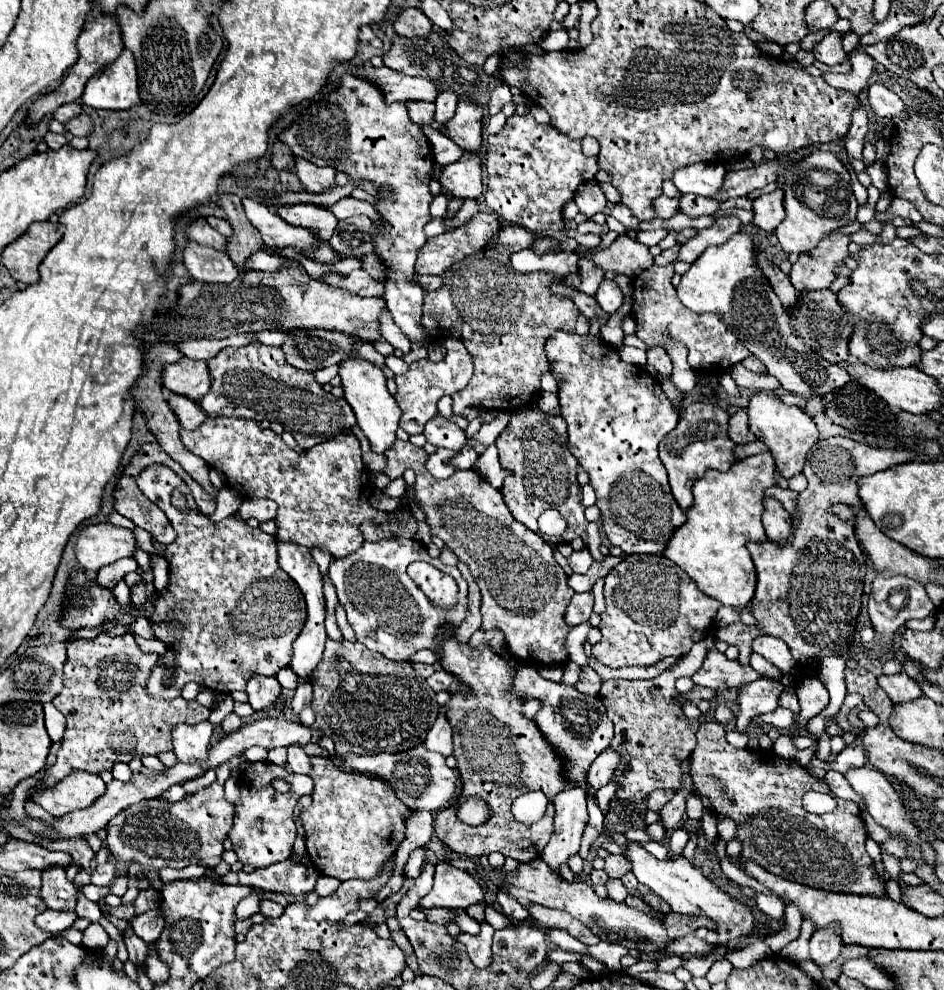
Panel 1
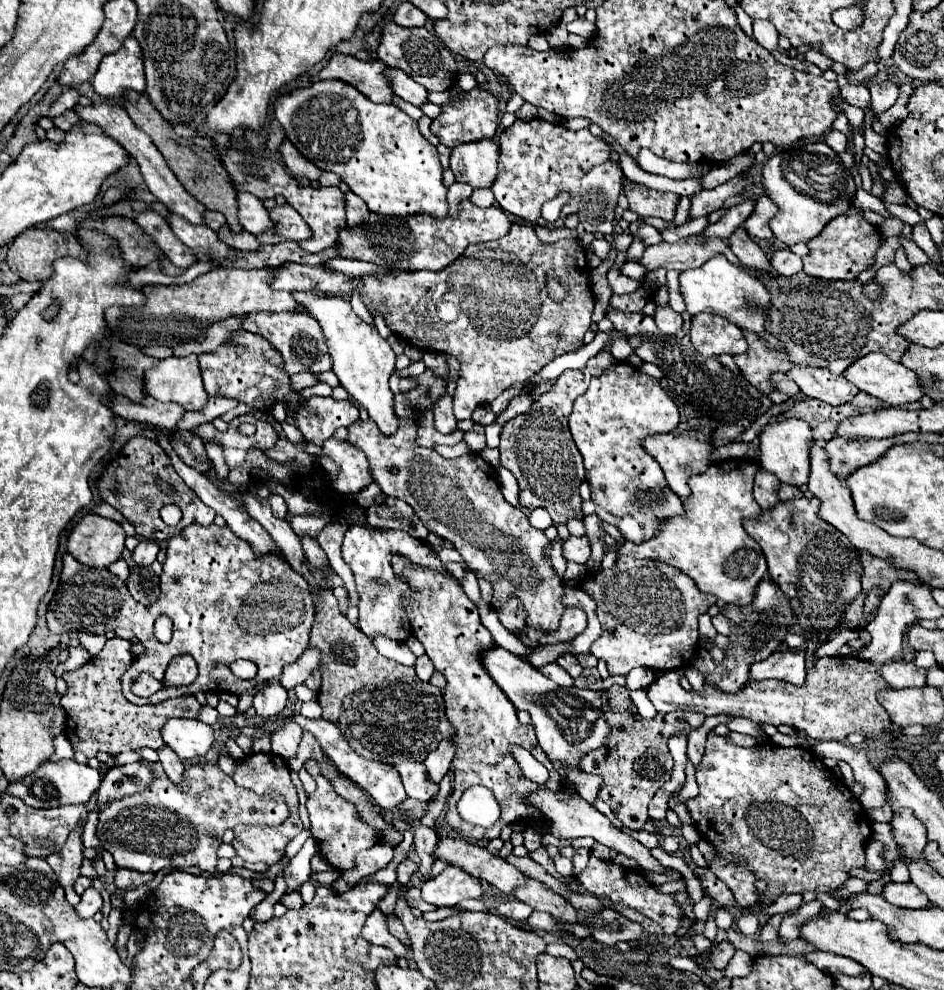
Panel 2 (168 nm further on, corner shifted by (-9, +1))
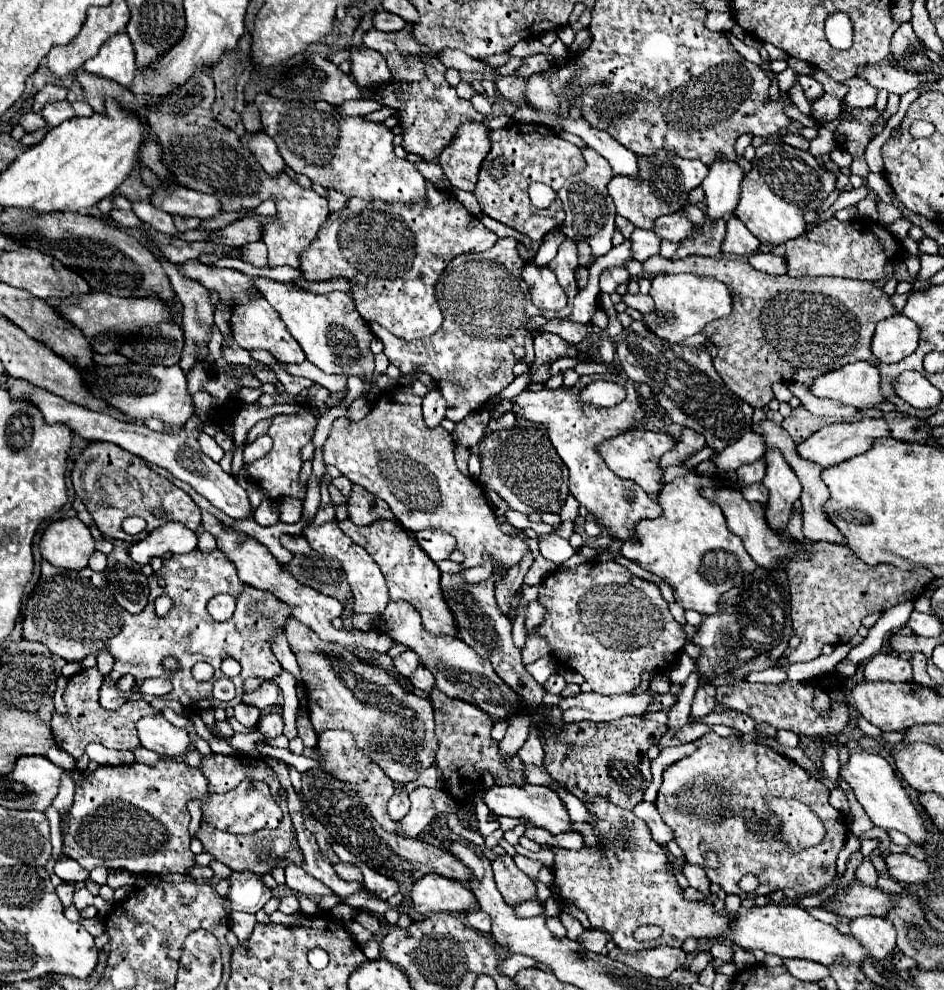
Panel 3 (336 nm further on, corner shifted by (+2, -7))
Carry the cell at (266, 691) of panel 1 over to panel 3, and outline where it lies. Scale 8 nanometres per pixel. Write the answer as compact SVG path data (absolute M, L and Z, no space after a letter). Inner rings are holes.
M239 703L235 707L235 719L245 725L245 727L257 727L259 719L261 719L261 711L255 709L253 705L247 705L247 703Z

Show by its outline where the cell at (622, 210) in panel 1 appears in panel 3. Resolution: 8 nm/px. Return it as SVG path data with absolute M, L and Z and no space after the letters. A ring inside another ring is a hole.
M655 153L655 157L639 157L639 163L643 169L639 177L617 175L609 181L607 189L615 201L617 213L641 229L653 229L657 217L681 209L687 203L687 193L699 187L709 173L709 167L701 161L683 161L681 157L673 157L673 153ZM649 177L653 177L653 187Z

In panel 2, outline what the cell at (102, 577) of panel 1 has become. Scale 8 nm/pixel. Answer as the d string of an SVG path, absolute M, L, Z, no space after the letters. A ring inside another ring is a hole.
M140 541L138 547L134 549L134 565L152 565L156 555L160 551L158 541Z

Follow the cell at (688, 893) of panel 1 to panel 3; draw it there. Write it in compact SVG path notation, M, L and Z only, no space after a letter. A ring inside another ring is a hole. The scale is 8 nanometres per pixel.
M493 785L491 789L485 791L483 801L487 803L487 807L497 813L497 815L505 815L505 817L517 817L523 819L535 827L541 827L545 831L549 831L551 835L561 835L561 833L569 833L575 831L573 823L569 819L567 807L561 801L561 797L549 789L549 787L539 787L539 785L523 785L523 787L515 787L515 785Z

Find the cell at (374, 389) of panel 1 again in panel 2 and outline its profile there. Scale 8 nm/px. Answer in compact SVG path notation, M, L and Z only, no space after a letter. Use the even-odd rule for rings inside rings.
M294 291L292 293L298 305L302 305L308 315L312 315L324 333L328 353L332 359L332 371L340 379L340 385L354 397L362 407L366 407L370 419L378 425L384 435L392 435L398 429L398 417L394 413L394 395L388 387L388 379L394 371L394 351L390 349L388 341L380 337L374 325L364 323L350 307L350 301L342 297L318 297L308 291Z

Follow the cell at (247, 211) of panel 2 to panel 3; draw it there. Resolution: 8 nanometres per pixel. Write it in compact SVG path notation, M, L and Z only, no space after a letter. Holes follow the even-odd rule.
M165 183L171 193L163 197L163 193L153 193L151 203L171 215L181 215L181 217L199 217L199 219L211 219L221 213L221 203L217 197L191 191L185 187L175 187Z

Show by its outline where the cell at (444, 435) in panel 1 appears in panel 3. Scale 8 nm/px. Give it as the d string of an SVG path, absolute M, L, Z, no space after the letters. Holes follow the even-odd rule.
M431 389L423 397L423 419L425 419L427 427L437 427L445 419L445 409L447 409L447 405L445 405L439 389Z

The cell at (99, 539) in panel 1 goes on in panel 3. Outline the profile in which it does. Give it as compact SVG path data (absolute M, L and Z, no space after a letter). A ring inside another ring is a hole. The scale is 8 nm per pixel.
M61 519L51 523L39 543L43 559L61 569L81 571L95 553L95 539L89 527L75 519Z

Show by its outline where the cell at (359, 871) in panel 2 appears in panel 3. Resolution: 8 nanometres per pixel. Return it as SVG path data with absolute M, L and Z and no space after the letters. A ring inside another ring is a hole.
M339 863L339 865L335 865L335 871L345 881L363 881L361 869L355 867L355 865L351 865L351 863Z

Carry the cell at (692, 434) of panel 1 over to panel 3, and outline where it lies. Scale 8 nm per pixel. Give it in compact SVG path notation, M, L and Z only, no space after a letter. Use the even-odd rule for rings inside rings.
M639 427L639 429L627 431L619 437L613 437L611 441L605 441L603 447L599 447L599 453L603 453L607 467L615 475L619 475L623 479L633 479L637 485L641 485L649 493L649 497L657 497L663 487L661 479L665 473L665 469L659 463L661 463L661 457L675 447L675 443L677 441L667 433L653 433L653 431Z

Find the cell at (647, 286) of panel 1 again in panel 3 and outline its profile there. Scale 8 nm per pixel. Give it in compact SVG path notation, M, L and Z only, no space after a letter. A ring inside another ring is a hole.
M717 161L709 167L709 175L701 187L707 199L707 217L711 221L727 219L733 215L741 197L743 177L745 173L735 161Z

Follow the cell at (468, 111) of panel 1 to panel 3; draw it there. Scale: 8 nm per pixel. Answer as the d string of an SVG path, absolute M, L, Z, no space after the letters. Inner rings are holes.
M427 53L427 81L415 83L415 85L399 85L399 81L393 81L391 85L383 85L379 91L363 91L365 99L377 99L387 107L395 107L401 127L403 127L403 149L407 153L417 153L425 161L435 161L441 151L455 139L459 125L467 121L483 123L485 117L475 111L471 101L461 99L455 93L455 87L451 87L445 81L447 67L435 57Z

